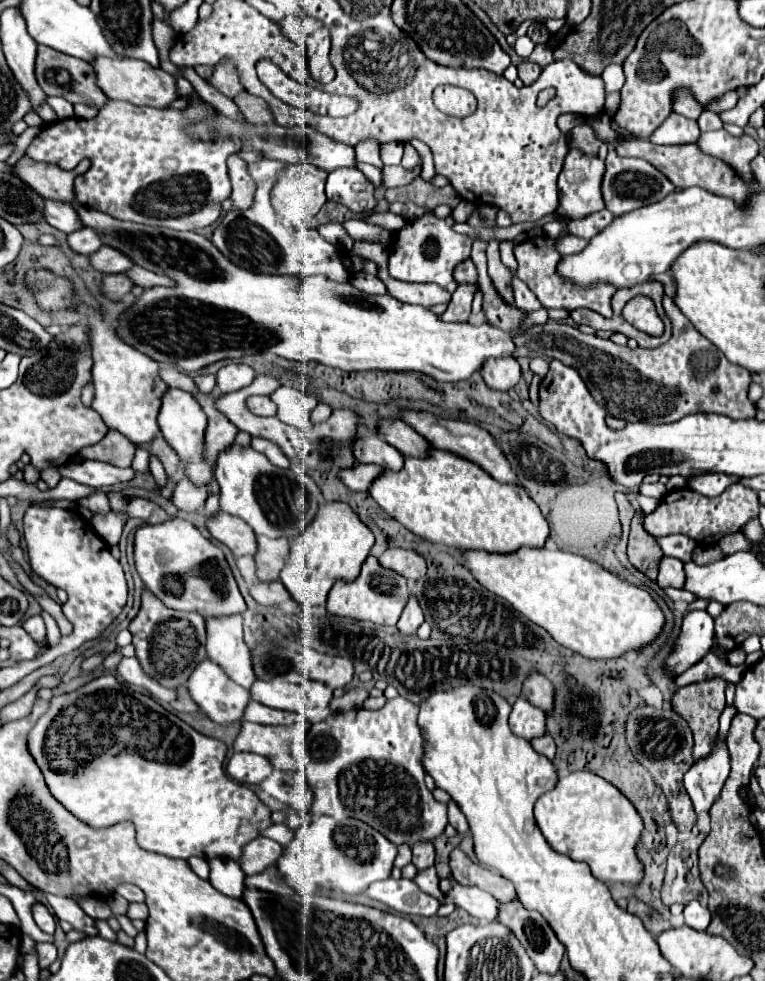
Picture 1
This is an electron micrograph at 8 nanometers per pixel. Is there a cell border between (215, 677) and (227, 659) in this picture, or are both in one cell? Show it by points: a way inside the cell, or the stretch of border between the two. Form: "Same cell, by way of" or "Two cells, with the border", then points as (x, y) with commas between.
Two cells, with the border (207, 658), (210, 658), (216, 665), (219, 665), (224, 670), (224, 673), (232, 678), (234, 683), (249, 690)

